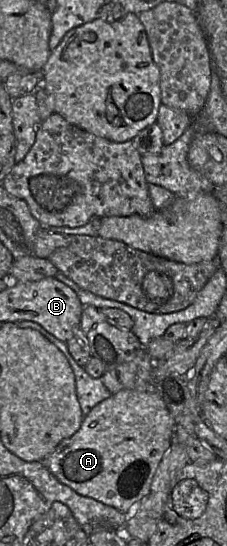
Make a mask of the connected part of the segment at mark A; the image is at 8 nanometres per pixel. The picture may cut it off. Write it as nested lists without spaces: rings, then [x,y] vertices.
[[[124,389],[95,405],[84,416],[79,430],[61,441],[42,462],[58,481],[76,493],[130,514],[148,494],[173,433],[174,420],[158,392]]]

